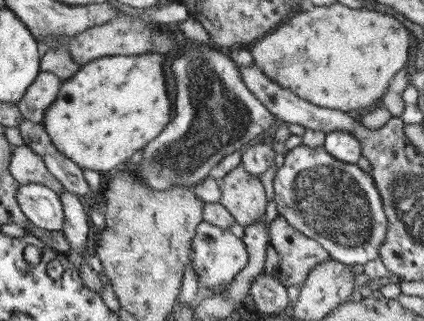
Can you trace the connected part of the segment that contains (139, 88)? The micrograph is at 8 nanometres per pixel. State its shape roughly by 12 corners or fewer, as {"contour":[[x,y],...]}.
{"contour":[[165,55],[105,56],[60,82],[42,126],[105,175],[169,121]]}

